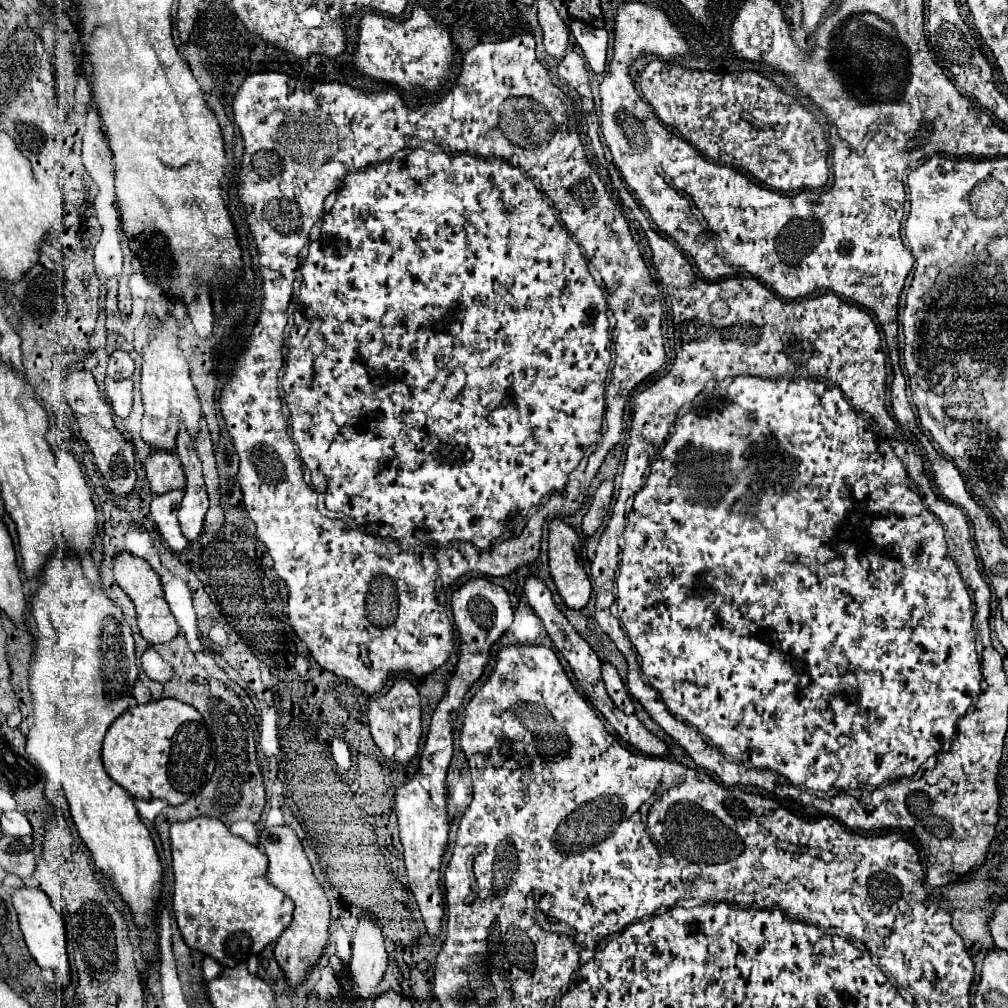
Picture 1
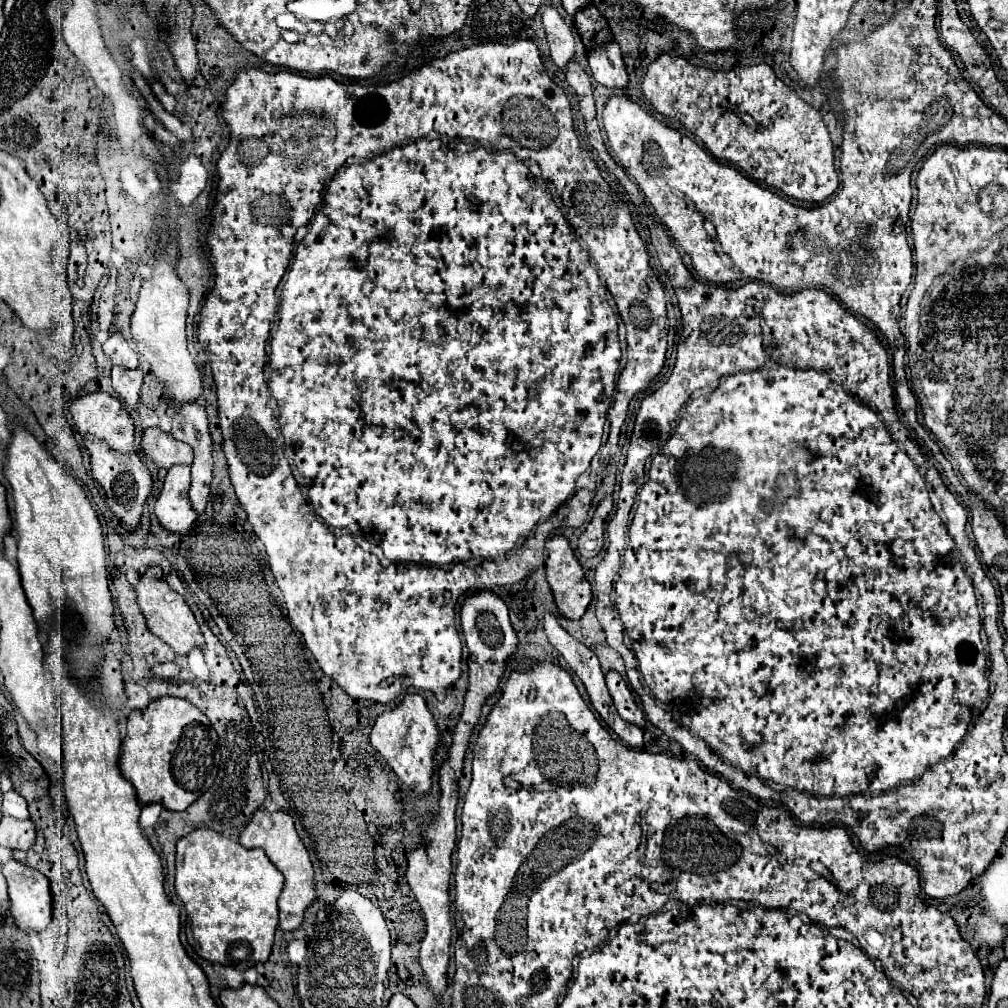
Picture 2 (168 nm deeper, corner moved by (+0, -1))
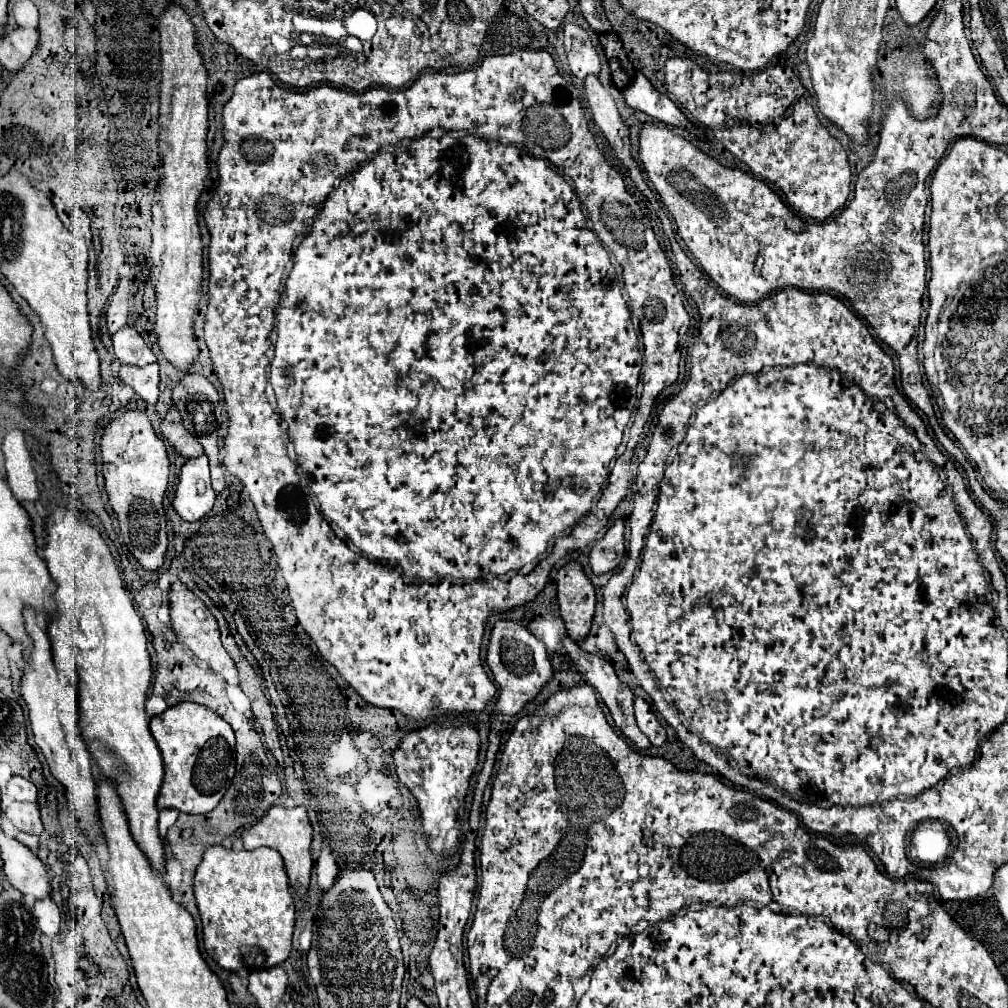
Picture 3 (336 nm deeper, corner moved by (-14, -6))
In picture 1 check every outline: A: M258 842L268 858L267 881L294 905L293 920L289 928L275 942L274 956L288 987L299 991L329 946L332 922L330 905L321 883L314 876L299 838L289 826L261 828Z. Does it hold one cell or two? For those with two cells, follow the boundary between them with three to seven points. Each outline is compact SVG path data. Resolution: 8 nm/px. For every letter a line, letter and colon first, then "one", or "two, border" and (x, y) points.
A: one

